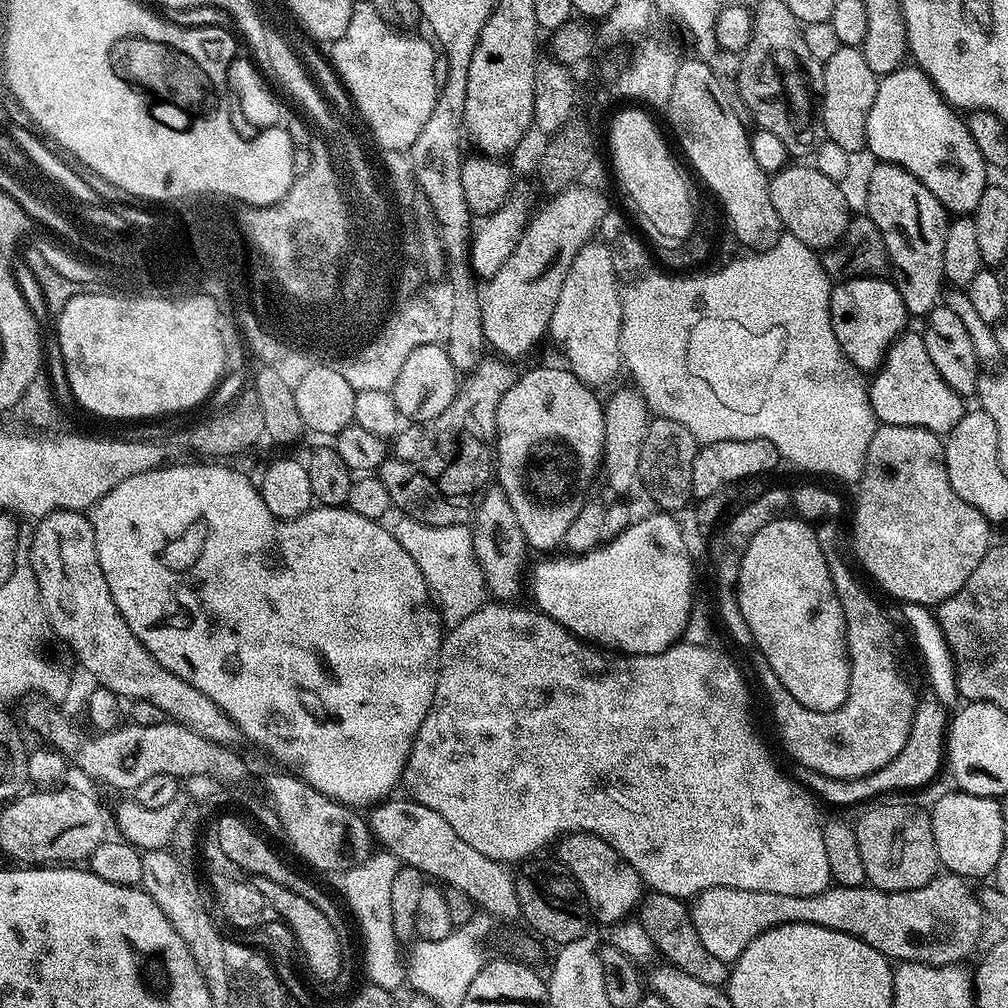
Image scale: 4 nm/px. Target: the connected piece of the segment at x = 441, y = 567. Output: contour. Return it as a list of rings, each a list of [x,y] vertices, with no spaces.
[[[400,518],[394,527],[396,541],[418,562],[429,593],[438,601],[438,611],[445,625],[466,622],[489,599],[488,584],[482,566],[474,554],[472,530],[467,523],[450,526],[428,526],[407,518]]]

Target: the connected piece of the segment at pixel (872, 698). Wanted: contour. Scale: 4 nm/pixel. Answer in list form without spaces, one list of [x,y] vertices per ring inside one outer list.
[[[800,484],[796,492],[794,488],[794,512],[799,519],[814,525],[818,546],[822,546],[834,590],[840,599],[844,624],[852,624],[852,641],[848,643],[848,659],[852,666],[848,697],[833,712],[815,712],[806,706],[796,708],[796,704],[788,700],[790,690],[778,682],[778,674],[770,670],[762,653],[751,653],[752,668],[772,703],[772,716],[784,743],[783,751],[795,753],[805,765],[812,765],[812,770],[823,777],[862,778],[886,766],[906,745],[917,697],[912,696],[913,685],[909,681],[897,678],[892,670],[892,661],[888,660],[888,652],[884,652],[884,621],[890,618],[889,613],[880,609],[877,597],[871,591],[864,596],[869,589],[852,577],[847,562],[840,557],[840,548],[836,545],[836,535],[840,532],[839,498],[828,488]]]

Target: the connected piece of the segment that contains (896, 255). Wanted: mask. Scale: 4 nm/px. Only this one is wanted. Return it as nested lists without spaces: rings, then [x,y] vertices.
[[[880,162],[877,163],[870,175],[866,215],[872,219],[874,226],[878,226],[888,247],[891,267],[894,272],[896,268],[897,274],[900,275],[900,280],[895,281],[895,286],[902,294],[902,302],[909,317],[927,317],[928,313],[937,307],[942,296],[940,284],[945,283],[944,271],[942,270],[942,246],[946,246],[946,230],[950,219],[948,209],[941,206],[938,198],[934,198],[934,194],[930,194],[930,190],[926,190],[926,186],[922,186],[922,182],[918,178],[914,178],[914,174],[910,174],[898,164]]]

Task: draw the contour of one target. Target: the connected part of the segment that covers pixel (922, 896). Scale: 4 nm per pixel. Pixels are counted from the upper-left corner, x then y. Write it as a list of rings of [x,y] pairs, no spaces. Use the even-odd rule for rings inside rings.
[[[951,874],[937,875],[926,886],[915,888],[914,890],[902,890],[901,892],[883,892],[871,886],[863,888],[842,888],[839,886],[829,886],[826,890],[822,890],[818,894],[810,894],[809,896],[795,896],[794,894],[766,894],[762,890],[738,890],[737,888],[711,888],[700,893],[691,901],[690,911],[692,921],[698,930],[698,934],[702,938],[702,946],[706,946],[706,950],[710,950],[710,954],[714,954],[714,958],[725,962],[734,962],[742,954],[742,950],[746,950],[746,946],[750,946],[750,942],[754,942],[754,938],[758,938],[758,934],[762,934],[771,928],[778,926],[786,926],[787,924],[813,924],[814,926],[822,926],[830,930],[838,930],[842,934],[850,934],[856,936],[862,942],[866,942],[870,946],[874,946],[874,950],[878,950],[882,955],[888,957],[892,962],[911,962],[914,964],[954,964],[959,965],[964,959],[971,954],[976,948],[976,939],[980,936],[980,916],[982,920],[982,909],[977,893],[968,889],[969,881],[962,876],[953,876]]]

